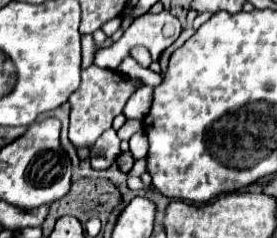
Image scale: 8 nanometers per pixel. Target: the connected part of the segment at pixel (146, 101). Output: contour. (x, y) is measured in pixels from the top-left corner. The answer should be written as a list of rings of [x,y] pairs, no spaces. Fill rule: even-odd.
[[[142,85],[127,101],[123,114],[127,119],[143,119],[150,110],[153,88]]]

